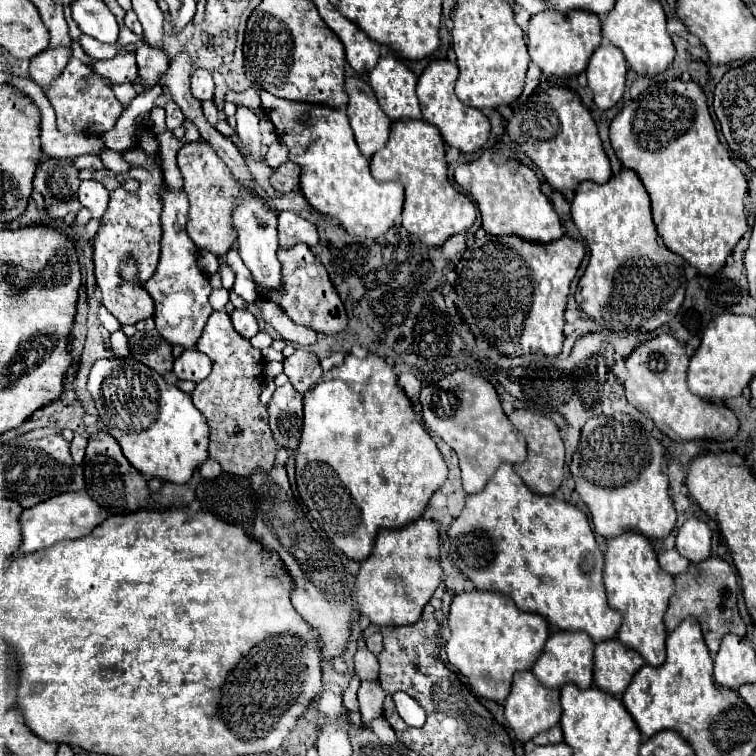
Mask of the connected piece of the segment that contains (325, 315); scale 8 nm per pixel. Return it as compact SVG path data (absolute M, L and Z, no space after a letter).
M295 245L291 249L277 251L281 261L281 277L283 285L277 291L269 291L267 299L277 303L295 323L307 325L317 333L341 333L347 327L347 315L335 287L329 281L327 269L315 259L307 245Z

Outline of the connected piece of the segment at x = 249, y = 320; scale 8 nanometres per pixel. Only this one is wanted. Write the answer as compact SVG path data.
M235 309L235 311L231 313L231 321L233 321L235 331L237 331L241 337L245 337L245 339L251 339L253 335L259 333L257 319L255 319L255 315L249 313L249 311L239 311L239 309Z

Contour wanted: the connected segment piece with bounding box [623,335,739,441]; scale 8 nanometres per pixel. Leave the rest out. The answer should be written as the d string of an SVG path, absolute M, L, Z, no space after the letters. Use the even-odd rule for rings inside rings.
M659 335L651 341L641 343L627 357L627 377L625 393L627 401L645 417L653 419L655 427L673 441L695 441L695 439L713 439L729 441L739 431L739 421L731 409L723 403L709 403L687 389L687 367L689 357L685 355L683 345L671 335Z

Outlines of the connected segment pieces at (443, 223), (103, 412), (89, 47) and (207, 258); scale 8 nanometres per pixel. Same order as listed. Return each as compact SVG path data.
M395 121L391 137L383 149L371 157L371 175L377 181L399 181L405 187L403 227L415 235L429 249L441 247L449 237L467 233L475 223L475 205L471 199L457 191L447 179L445 143L441 133L427 121Z
M133 357L99 359L87 381L105 431L121 445L127 461L147 479L157 477L187 483L193 471L207 459L209 429L191 397L165 381L163 375Z
M81 35L77 39L77 43L83 47L83 51L91 57L91 59L111 59L119 49L121 45L115 43L115 45L99 45L99 41L87 37L87 35Z
M201 253L201 271L207 275L217 273L219 269L219 259L213 253Z

